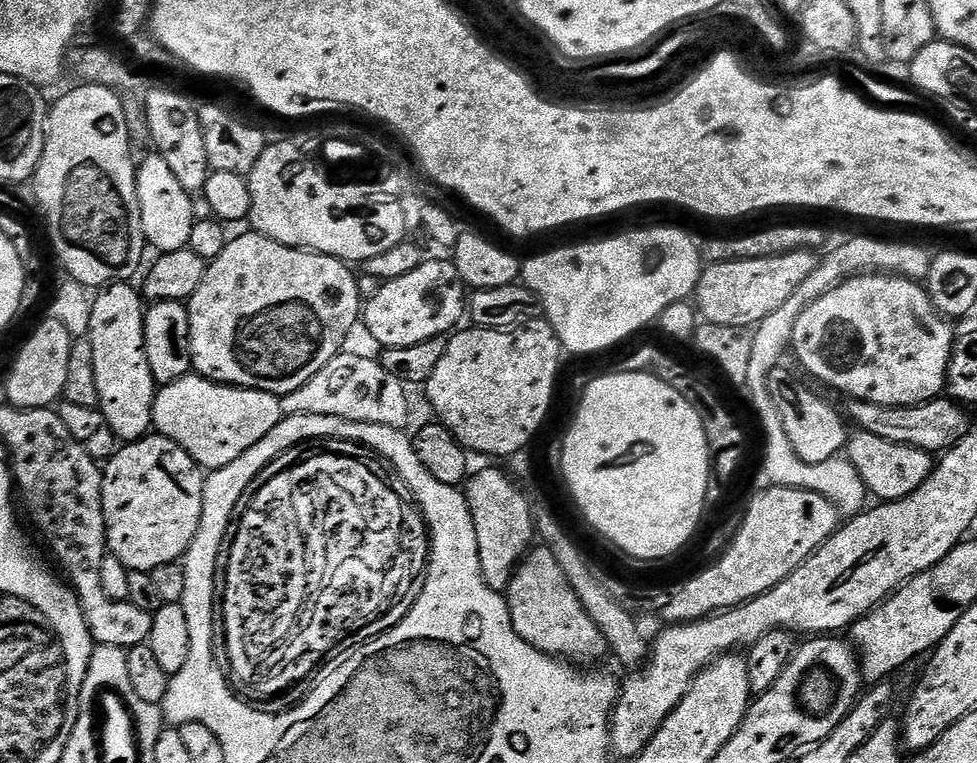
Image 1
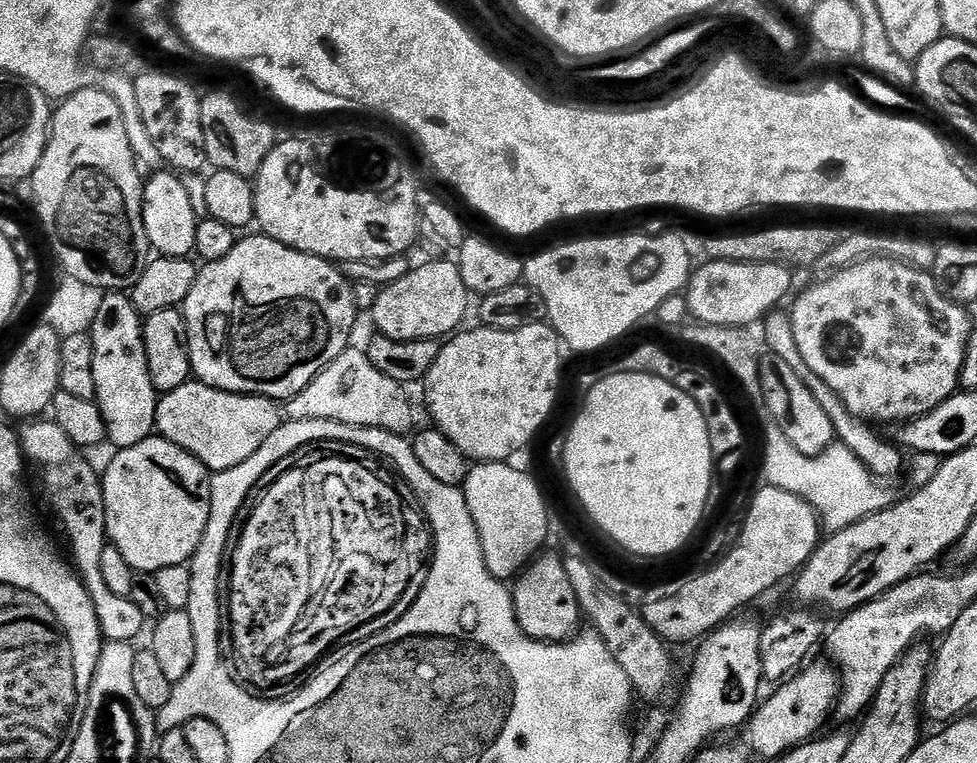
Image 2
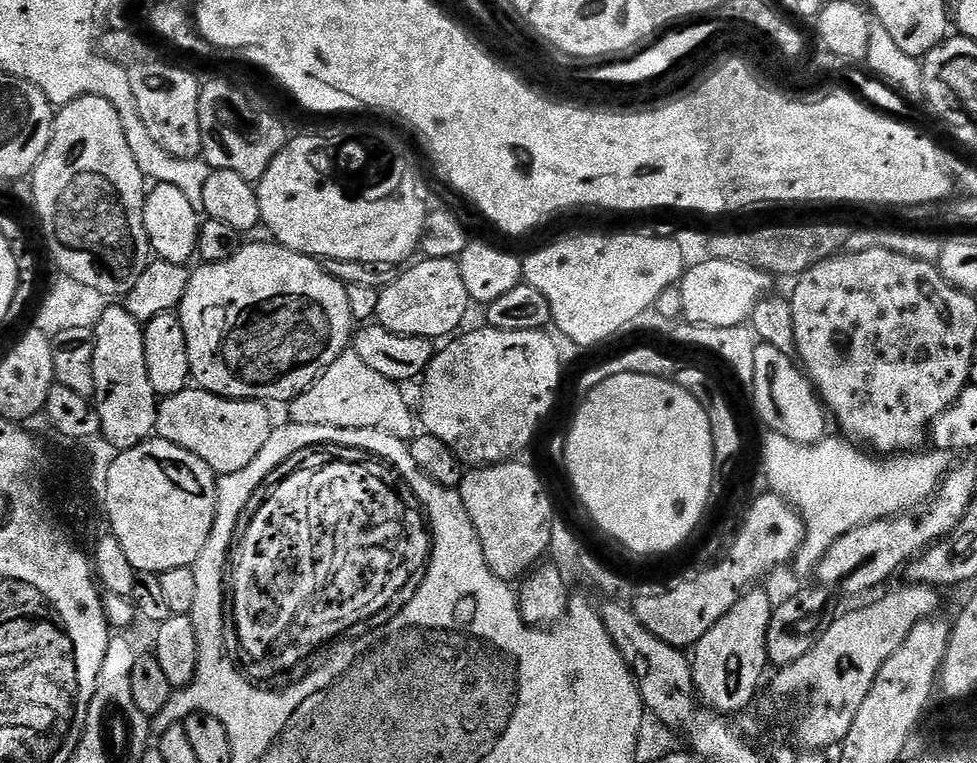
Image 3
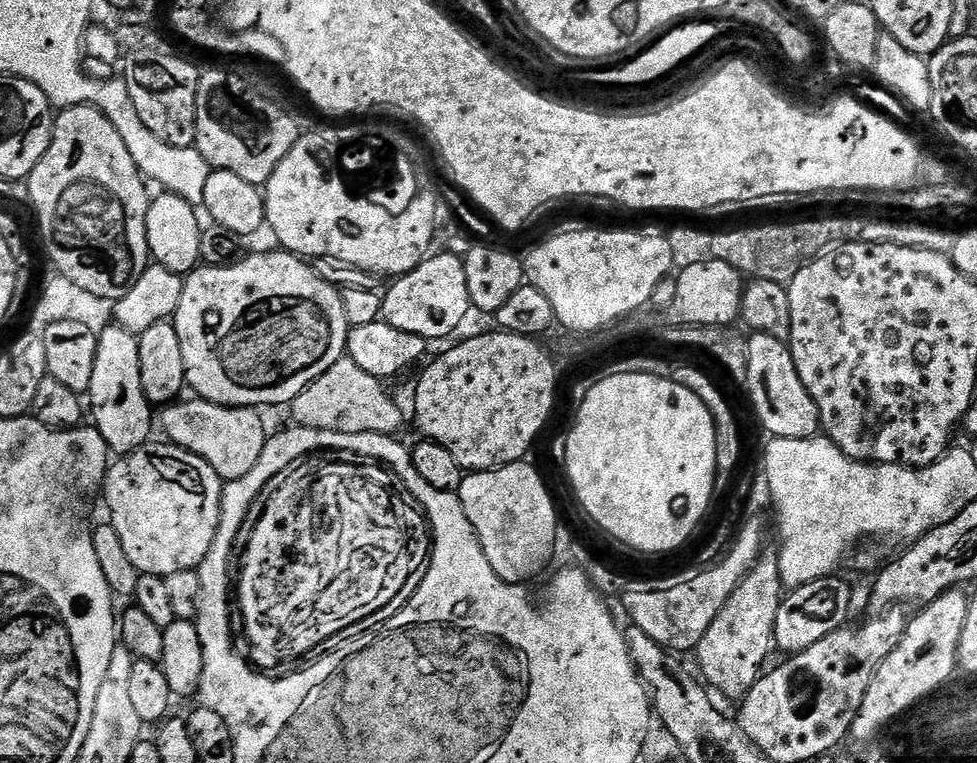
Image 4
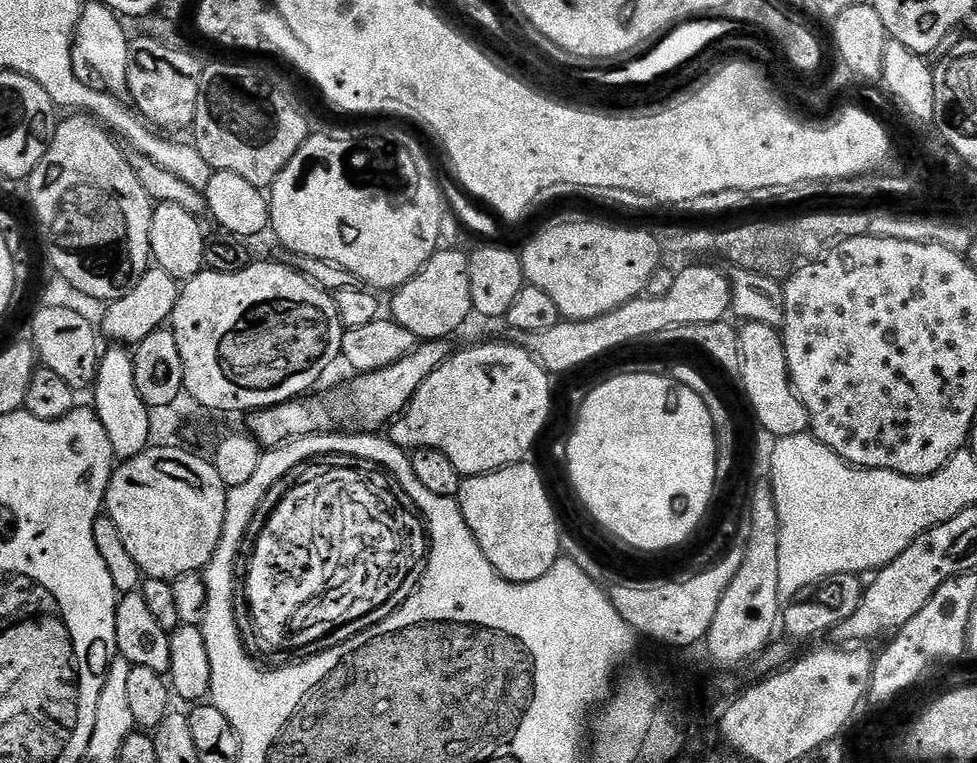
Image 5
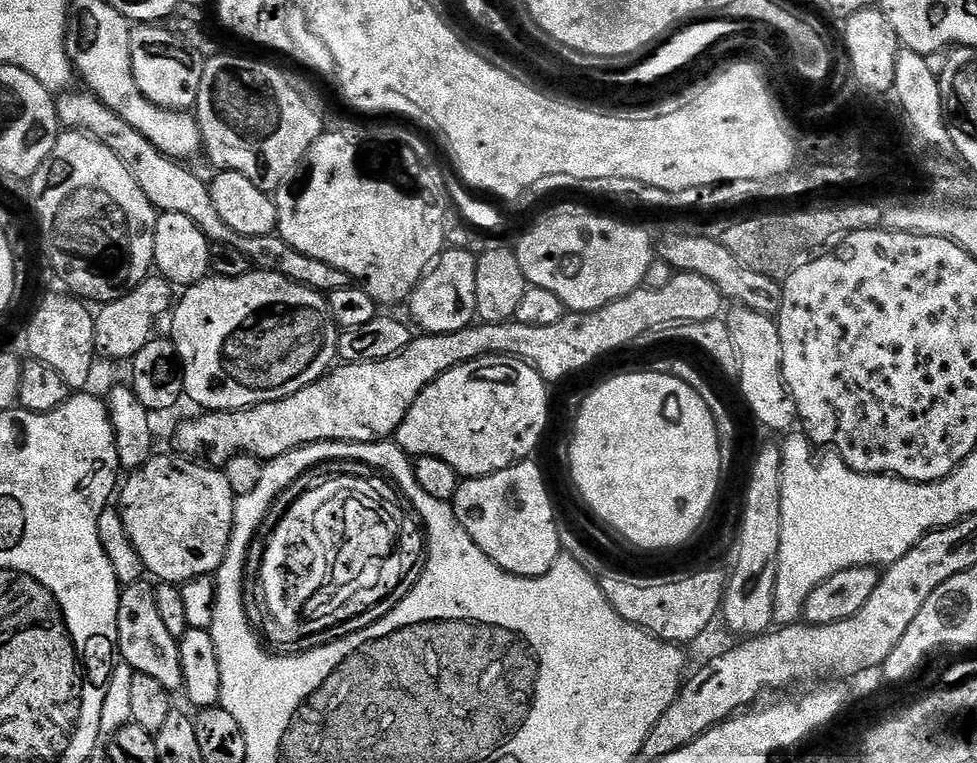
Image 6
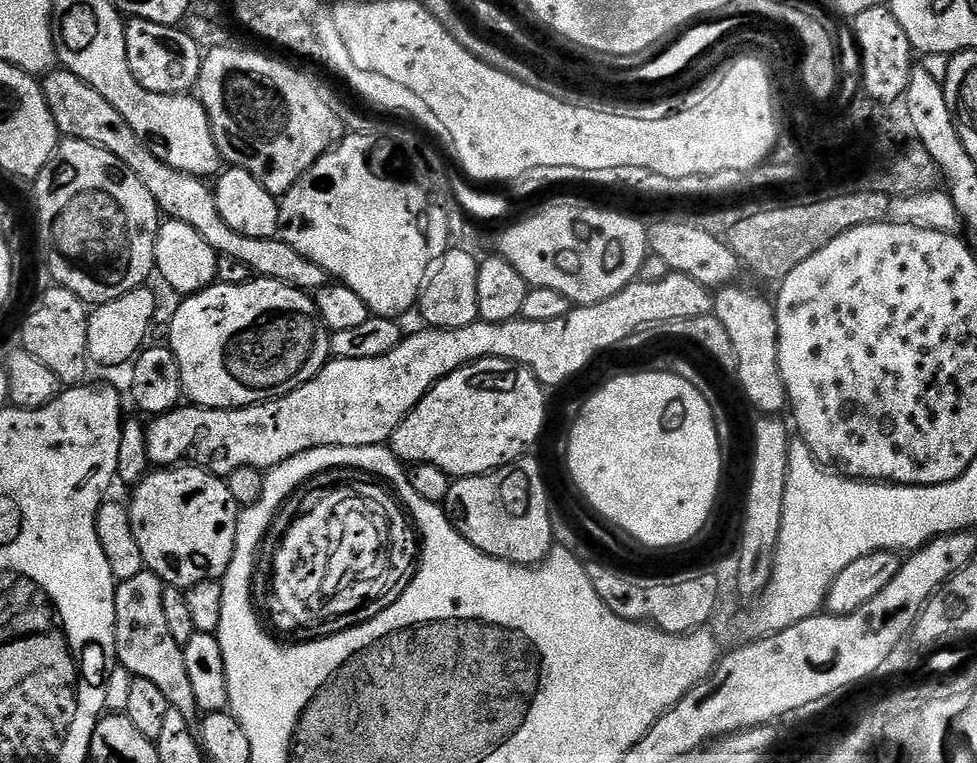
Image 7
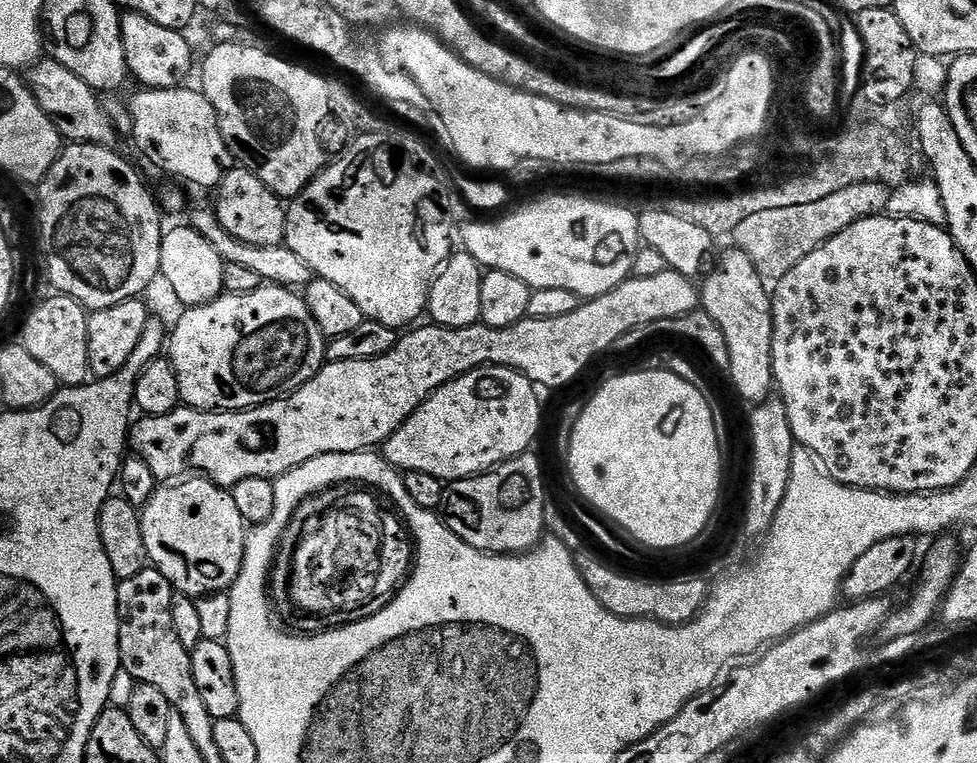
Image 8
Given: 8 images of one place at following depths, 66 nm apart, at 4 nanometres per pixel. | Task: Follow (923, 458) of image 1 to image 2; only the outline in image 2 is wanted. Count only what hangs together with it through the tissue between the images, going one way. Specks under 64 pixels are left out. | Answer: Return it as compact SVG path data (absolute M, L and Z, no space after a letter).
M784 310L769 312L762 321L762 327L764 327L762 340L767 351L771 355L782 358L782 362L786 362L786 366L790 366L791 372L801 380L802 386L806 386L806 390L810 390L810 394L814 394L814 399L822 405L822 411L825 412L826 418L830 418L830 426L834 426L836 440L839 444L846 446L846 450L850 450L850 454L854 454L854 458L858 458L858 462L862 462L862 466L866 466L866 470L870 470L872 475L881 481L889 482L888 480L894 479L903 468L905 471L905 453L891 439L883 440L872 429L875 427L869 421L860 420L854 414L850 414L846 402L842 402L842 398L838 394L834 394L834 390L830 390L830 386L826 386L826 382L822 382L822 378L818 378L818 374L814 374L814 370L810 370L810 366L806 366L806 362L798 350L798 342L794 342L794 326L791 315Z

